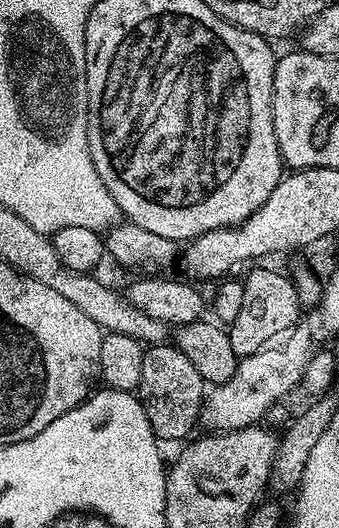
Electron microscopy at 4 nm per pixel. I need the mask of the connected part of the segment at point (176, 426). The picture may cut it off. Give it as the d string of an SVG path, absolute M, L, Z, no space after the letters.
M175 343L153 344L142 358L138 399L146 410L146 418L157 440L184 442L193 435L192 427L197 427L200 410L206 399L206 385L198 370L194 370L194 362L190 362L190 358L186 358L186 354L182 354L182 350L178 350Z

